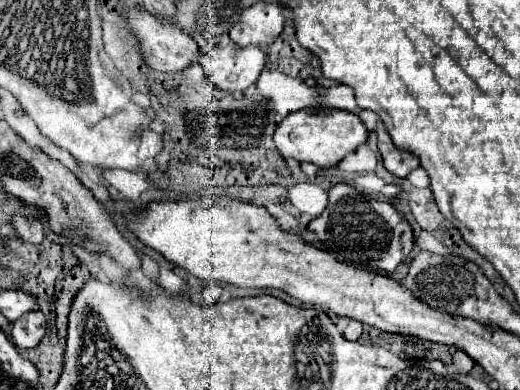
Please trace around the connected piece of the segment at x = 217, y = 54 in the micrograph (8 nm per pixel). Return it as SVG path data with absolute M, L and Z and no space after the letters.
M228 42L224 46L212 46L206 54L200 54L198 62L206 72L206 78L216 88L244 92L258 80L266 54L258 46L246 46L246 50L242 50Z

